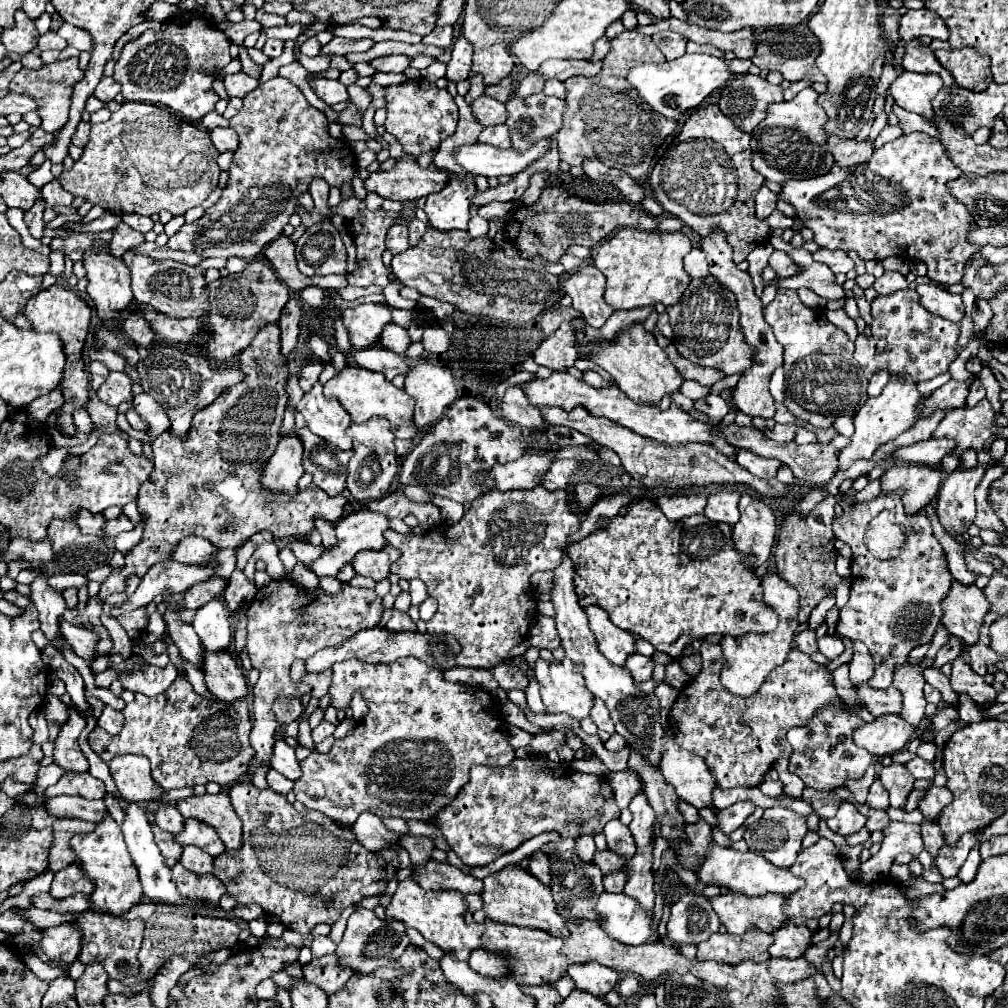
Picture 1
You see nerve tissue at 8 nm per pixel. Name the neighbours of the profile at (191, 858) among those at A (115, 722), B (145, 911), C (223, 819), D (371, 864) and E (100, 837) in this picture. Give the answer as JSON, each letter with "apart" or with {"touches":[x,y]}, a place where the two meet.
{"A":"apart","B":"apart","C":"apart","D":{"touches":[212,864]},"E":"apart"}

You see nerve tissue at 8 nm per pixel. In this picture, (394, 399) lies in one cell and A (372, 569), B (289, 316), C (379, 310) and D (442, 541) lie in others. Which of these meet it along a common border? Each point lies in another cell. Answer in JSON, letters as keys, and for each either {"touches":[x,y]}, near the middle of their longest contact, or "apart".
{"A":"apart","B":"apart","C":"apart","D":"apart"}

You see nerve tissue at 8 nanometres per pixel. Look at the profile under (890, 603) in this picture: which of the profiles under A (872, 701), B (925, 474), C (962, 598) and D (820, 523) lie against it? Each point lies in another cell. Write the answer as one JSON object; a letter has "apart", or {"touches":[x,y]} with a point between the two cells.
{"A":{"touches":[888,687]},"B":{"touches":[902,502]},"C":{"touches":[942,599]},"D":{"touches":[832,527]}}

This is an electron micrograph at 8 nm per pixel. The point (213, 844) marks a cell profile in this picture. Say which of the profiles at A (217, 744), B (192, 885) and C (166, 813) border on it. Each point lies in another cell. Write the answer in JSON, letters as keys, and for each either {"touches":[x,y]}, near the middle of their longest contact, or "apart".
{"A":"apart","B":"apart","C":{"touches":[181,829]}}

